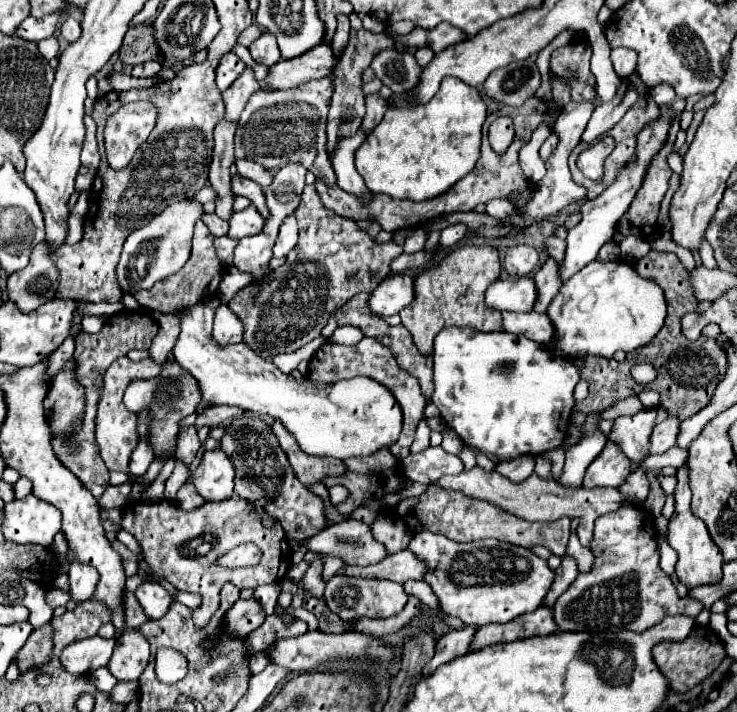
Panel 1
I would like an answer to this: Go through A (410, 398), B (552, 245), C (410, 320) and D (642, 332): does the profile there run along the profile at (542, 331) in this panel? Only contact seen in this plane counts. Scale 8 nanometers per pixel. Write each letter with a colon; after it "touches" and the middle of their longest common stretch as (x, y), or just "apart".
A: apart
B: apart
C: touches (501, 321)
D: touches (554, 329)

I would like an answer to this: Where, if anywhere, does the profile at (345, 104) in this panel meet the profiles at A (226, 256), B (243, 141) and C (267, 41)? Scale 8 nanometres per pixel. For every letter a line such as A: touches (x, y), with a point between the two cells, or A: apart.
A: apart
B: touches (327, 114)
C: apart

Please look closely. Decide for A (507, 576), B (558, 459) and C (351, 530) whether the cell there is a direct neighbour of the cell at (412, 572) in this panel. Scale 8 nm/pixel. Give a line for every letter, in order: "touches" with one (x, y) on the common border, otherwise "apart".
A: touches (420, 559)
B: apart
C: touches (365, 565)

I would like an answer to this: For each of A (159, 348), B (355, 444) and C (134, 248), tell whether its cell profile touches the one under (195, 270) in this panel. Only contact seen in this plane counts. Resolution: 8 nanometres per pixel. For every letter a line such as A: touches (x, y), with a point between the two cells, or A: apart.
A: touches (170, 312)
B: touches (197, 302)
C: touches (189, 255)

